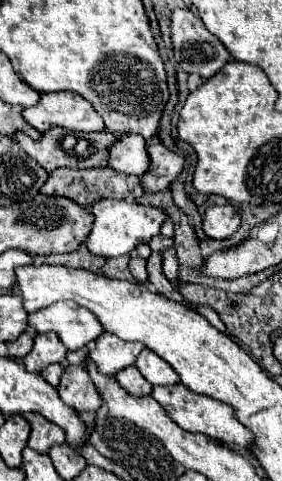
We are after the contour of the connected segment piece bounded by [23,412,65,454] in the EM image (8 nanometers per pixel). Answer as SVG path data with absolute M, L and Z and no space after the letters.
M25 412L23 414L31 426L31 440L29 440L29 446L37 452L47 452L51 446L55 444L63 444L65 442L65 432L57 426L57 424L51 424L49 420L43 420L43 416L39 414L31 414L31 412Z

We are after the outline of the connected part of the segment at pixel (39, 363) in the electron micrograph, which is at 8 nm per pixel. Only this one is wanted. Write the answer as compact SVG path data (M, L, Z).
M47 332L47 334L37 334L35 336L35 346L23 358L23 362L25 362L25 368L29 372L41 372L49 364L63 362L65 354L67 354L67 348L59 340L59 336L55 332Z

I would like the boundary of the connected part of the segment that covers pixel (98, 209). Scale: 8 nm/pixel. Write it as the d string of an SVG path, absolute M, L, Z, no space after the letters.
M103 198L95 202L91 212L95 216L95 222L91 234L87 236L87 248L91 254L103 258L131 254L139 244L149 242L155 234L159 234L159 228L167 218L167 214L161 208L151 208L131 200L115 200L115 198Z

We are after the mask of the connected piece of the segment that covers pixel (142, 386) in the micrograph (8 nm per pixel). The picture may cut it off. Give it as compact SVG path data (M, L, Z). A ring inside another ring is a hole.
M135 366L123 368L115 374L117 382L131 394L131 396L149 396L151 394L151 384L139 374L139 370Z

